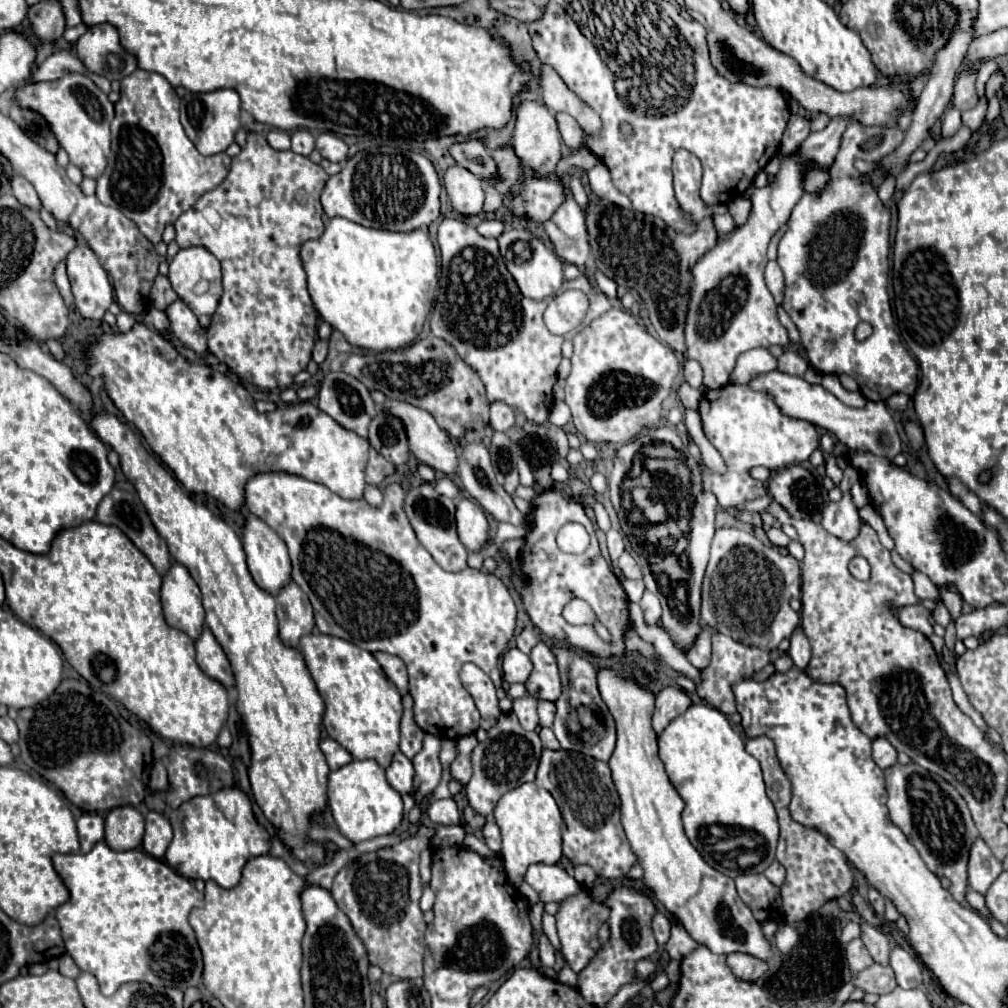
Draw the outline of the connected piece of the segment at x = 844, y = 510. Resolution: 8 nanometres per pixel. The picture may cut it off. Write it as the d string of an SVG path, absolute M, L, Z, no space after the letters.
M847 467L845 469L845 477L839 485L843 499L839 503L829 503L825 507L825 515L823 515L823 527L843 539L843 541L853 541L859 535L861 529L861 519L859 519L859 509L855 507L853 499L851 499L851 487L861 479L859 471L855 467Z

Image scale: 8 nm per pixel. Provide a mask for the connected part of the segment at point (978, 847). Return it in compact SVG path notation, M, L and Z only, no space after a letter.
M977 837L969 851L969 887L985 895L985 891L1001 871L1003 871L1001 861L997 861L995 855L985 845L985 841Z

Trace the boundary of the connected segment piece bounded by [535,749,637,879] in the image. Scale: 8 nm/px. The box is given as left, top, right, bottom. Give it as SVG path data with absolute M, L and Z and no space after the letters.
M543 749L535 783L547 789L559 805L565 821L563 857L571 865L589 865L603 879L621 879L637 865L637 857L625 837L619 813L619 795L607 763L577 751Z

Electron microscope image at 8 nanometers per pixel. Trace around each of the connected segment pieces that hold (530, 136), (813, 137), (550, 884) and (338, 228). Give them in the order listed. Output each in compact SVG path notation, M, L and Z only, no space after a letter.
M523 101L517 109L517 123L515 123L515 135L513 135L513 149L519 161L533 169L537 177L551 177L555 173L555 167L561 159L561 135L557 129L557 121L549 109L539 101Z
M833 117L823 131L811 133L809 139L801 145L801 155L809 155L809 159L817 159L817 163L831 165L841 145L841 137L849 125L847 117Z
M535 863L527 869L525 881L539 893L543 903L549 901L565 901L567 897L579 893L581 885L561 867L561 865L545 865Z
M333 217L319 239L311 239L303 245L301 259L305 265L307 287L315 309L319 311L323 321L339 329L351 345L373 351L401 349L409 345L423 329L423 323L433 307L433 297L439 283L435 249L425 229L395 233L387 229L363 227L343 217Z

